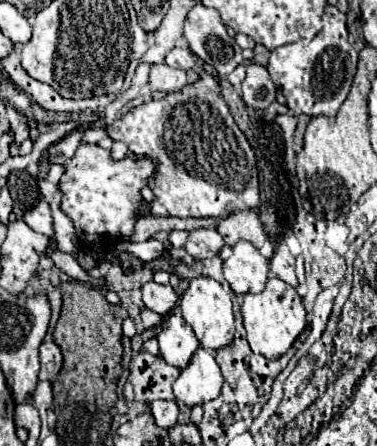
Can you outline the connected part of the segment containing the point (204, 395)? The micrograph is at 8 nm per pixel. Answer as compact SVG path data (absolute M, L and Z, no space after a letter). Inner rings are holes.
M198 348L188 368L184 368L178 380L174 382L174 396L178 402L192 408L196 404L204 404L218 398L222 384L224 378L214 360L214 354L204 348Z

